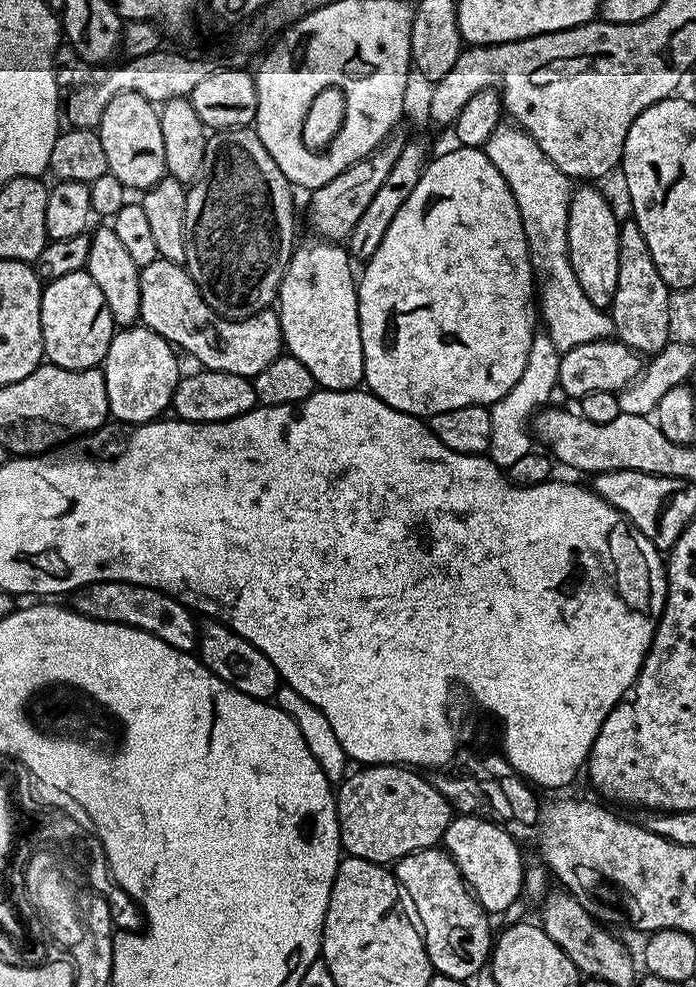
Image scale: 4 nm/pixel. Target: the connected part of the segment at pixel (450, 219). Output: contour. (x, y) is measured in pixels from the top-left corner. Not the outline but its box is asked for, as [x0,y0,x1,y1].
[356,146,538,418]

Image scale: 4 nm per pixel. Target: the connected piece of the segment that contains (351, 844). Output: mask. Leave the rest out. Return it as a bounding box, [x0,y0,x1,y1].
[334,764,454,866]

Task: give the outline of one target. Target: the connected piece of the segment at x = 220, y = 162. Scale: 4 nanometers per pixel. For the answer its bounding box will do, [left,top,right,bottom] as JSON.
[184,127,297,320]

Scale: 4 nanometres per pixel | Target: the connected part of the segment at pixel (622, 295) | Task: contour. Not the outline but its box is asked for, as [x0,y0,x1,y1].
[610,218,671,357]

